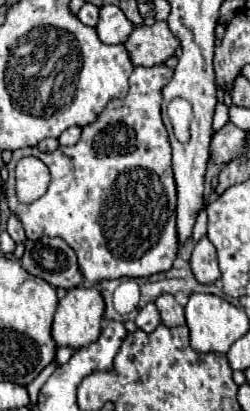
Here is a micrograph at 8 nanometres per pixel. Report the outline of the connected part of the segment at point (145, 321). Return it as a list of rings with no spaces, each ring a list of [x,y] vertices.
[[[149,302],[147,306],[143,306],[143,308],[139,310],[135,322],[137,322],[137,326],[139,326],[141,330],[145,330],[145,332],[153,332],[153,330],[157,328],[157,324],[161,322],[159,312],[157,312],[157,306],[155,306],[153,302]]]

